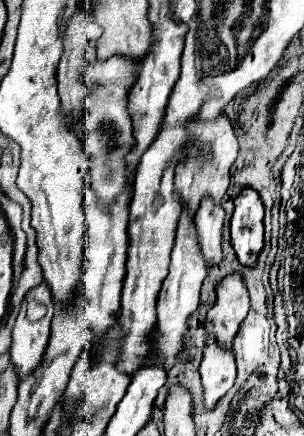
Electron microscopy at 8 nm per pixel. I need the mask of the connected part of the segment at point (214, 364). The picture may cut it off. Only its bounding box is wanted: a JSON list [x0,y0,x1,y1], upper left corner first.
[199,334,237,408]

